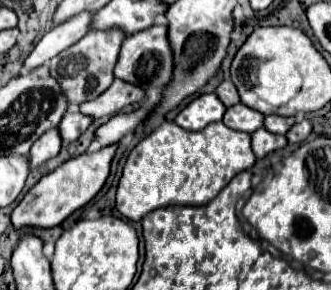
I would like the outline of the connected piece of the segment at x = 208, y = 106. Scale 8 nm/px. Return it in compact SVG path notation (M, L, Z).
M201 94L177 114L175 122L185 130L203 130L207 124L219 122L223 114L225 106L217 98L217 94Z

